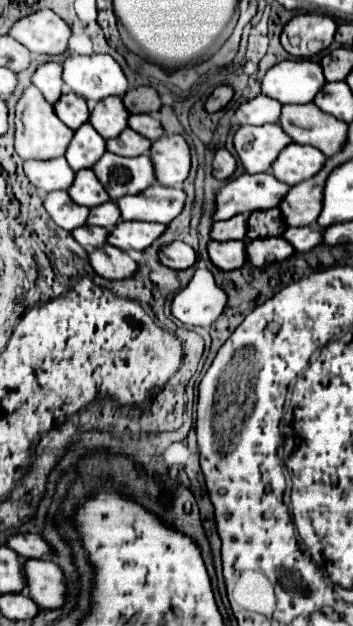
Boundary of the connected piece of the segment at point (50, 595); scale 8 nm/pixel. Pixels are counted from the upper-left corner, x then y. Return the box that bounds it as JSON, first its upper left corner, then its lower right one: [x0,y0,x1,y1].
[23,556,65,608]

